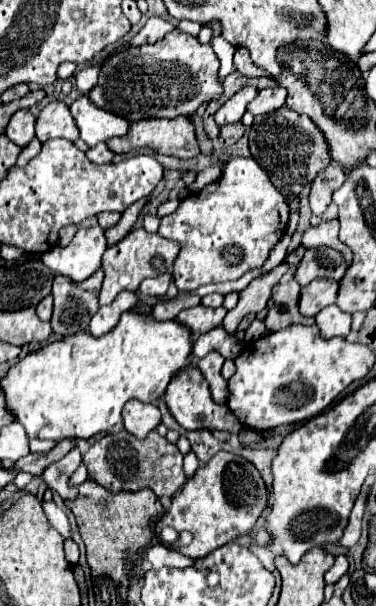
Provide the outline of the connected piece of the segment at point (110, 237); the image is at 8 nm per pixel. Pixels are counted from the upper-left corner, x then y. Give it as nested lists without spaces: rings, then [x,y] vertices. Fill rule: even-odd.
[[[148,199],[136,201],[134,205],[130,205],[130,209],[126,209],[126,213],[122,213],[122,219],[120,219],[114,227],[110,227],[110,229],[104,231],[104,233],[106,233],[106,241],[108,241],[110,247],[112,247],[114,243],[122,241],[122,239],[132,231],[134,223],[136,223],[136,219],[138,219],[138,213],[140,213],[140,209],[142,209],[146,203],[148,203]]]

